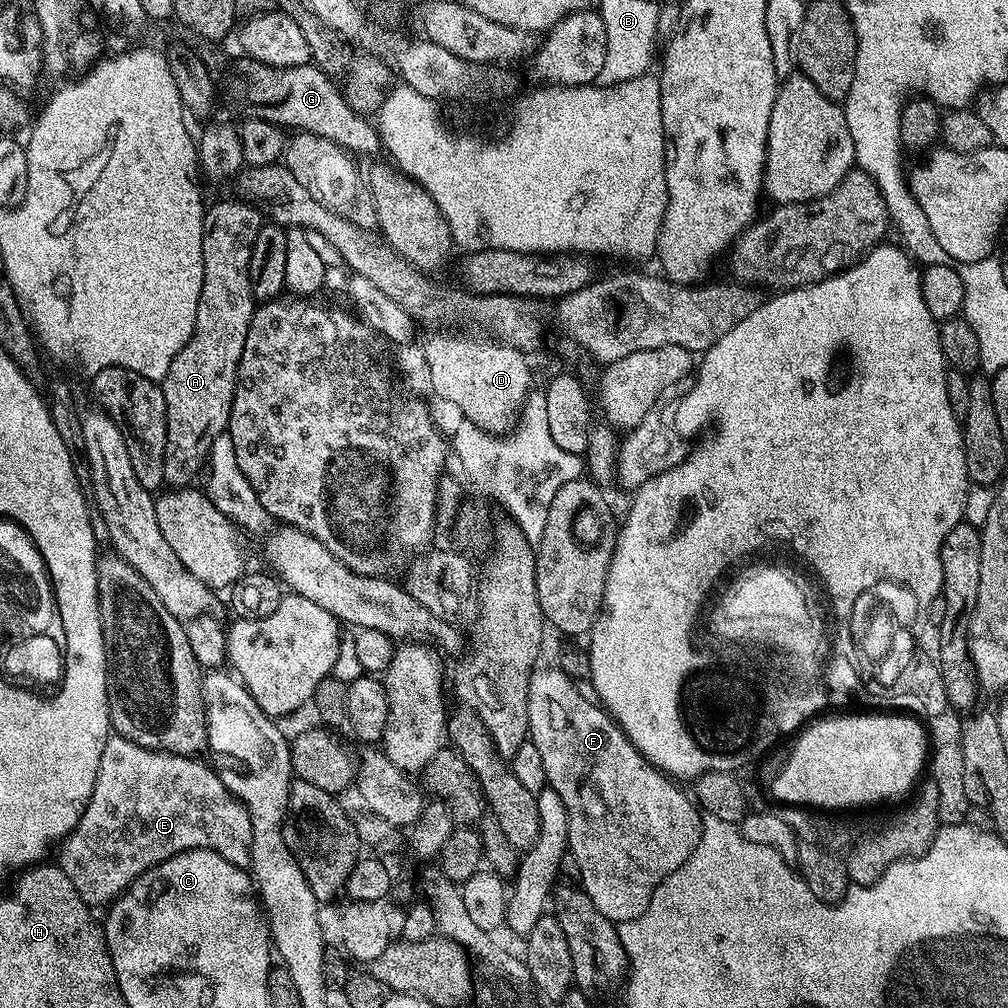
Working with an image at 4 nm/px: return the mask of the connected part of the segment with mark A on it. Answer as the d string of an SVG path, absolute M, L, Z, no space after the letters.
M224 200L207 209L202 242L204 282L196 329L162 381L168 419L164 484L176 490L191 485L192 479L205 471L212 443L225 435L236 393L236 371L246 346L252 313L258 307L252 294L250 260L262 219L255 203L240 200Z

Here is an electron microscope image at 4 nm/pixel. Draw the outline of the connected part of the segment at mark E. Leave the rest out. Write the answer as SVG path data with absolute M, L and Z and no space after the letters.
M109 735L102 750L94 790L82 818L62 841L64 849L58 863L90 906L111 905L143 872L191 848L210 848L232 864L247 865L252 858L250 814L244 808L243 800L234 795L229 785L228 788L220 781L219 774L195 755L147 748L125 736Z

